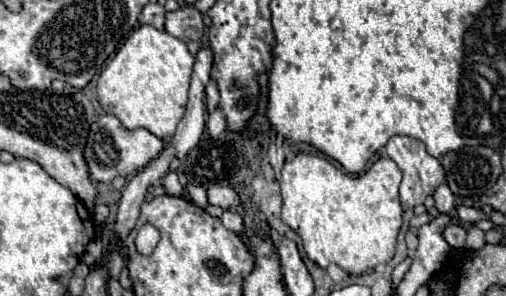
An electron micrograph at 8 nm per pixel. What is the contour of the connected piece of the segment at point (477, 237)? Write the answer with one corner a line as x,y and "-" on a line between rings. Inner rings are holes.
469,227
467,229
467,241
465,241
465,249
467,251
477,251
485,245
485,239
483,239
483,231
475,229
475,227

